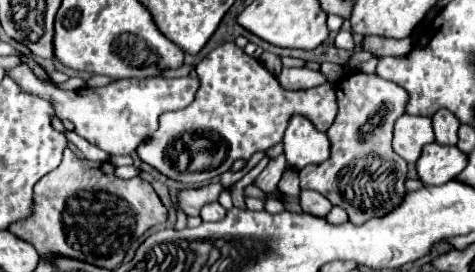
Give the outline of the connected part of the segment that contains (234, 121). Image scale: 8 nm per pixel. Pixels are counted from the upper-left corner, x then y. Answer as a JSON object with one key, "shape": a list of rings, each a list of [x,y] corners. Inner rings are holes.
{"shape":[[[224,43],[210,51],[196,65],[196,73],[200,77],[200,89],[196,93],[196,99],[186,109],[164,113],[160,117],[156,133],[152,133],[152,137],[142,141],[136,149],[138,157],[144,163],[152,165],[166,177],[188,185],[210,181],[228,171],[234,161],[248,161],[254,153],[266,151],[280,143],[292,115],[304,115],[318,131],[324,133],[338,113],[334,83],[324,83],[306,91],[286,91],[258,59],[246,55],[234,43]],[[198,137],[208,139],[212,143],[212,151],[216,151],[218,157],[206,163],[202,171],[192,171],[190,163],[178,167],[180,153],[184,153],[186,149],[182,141]]]}

